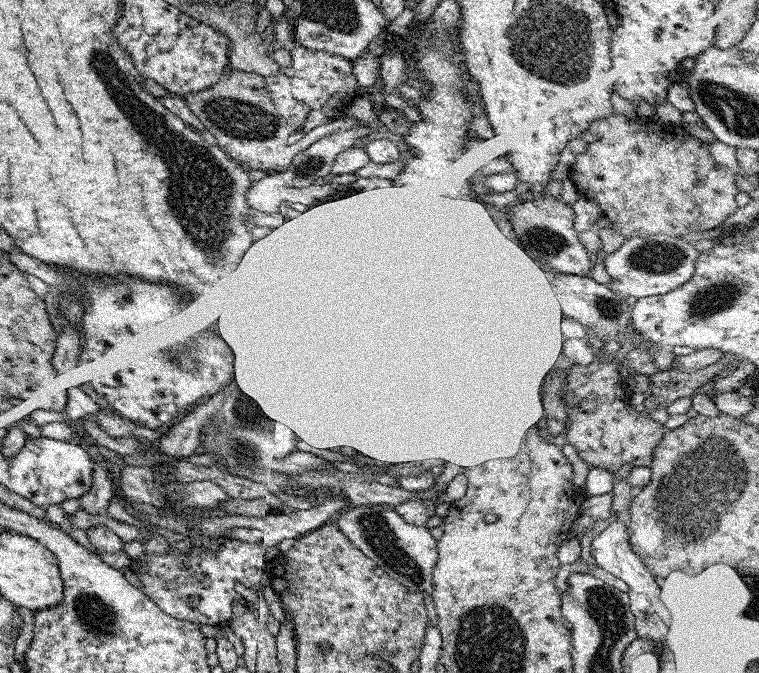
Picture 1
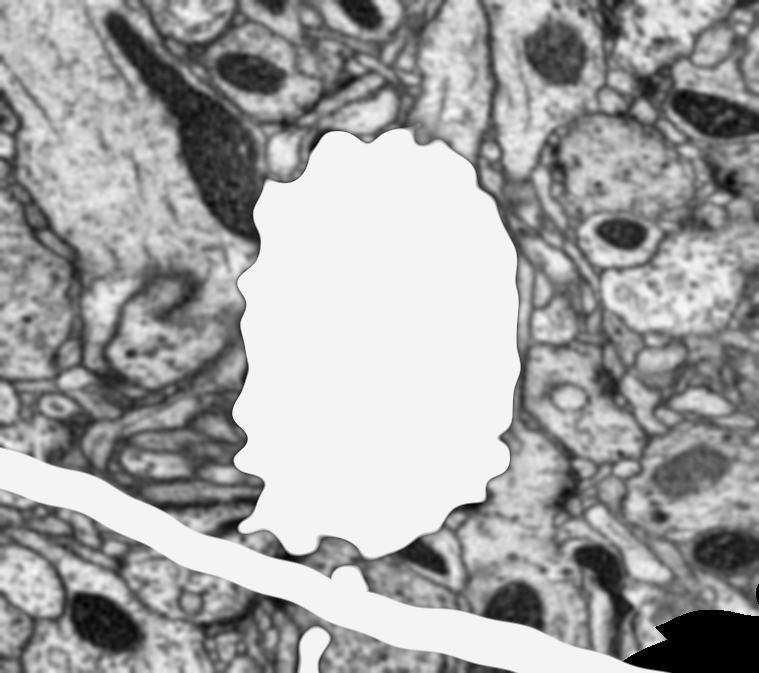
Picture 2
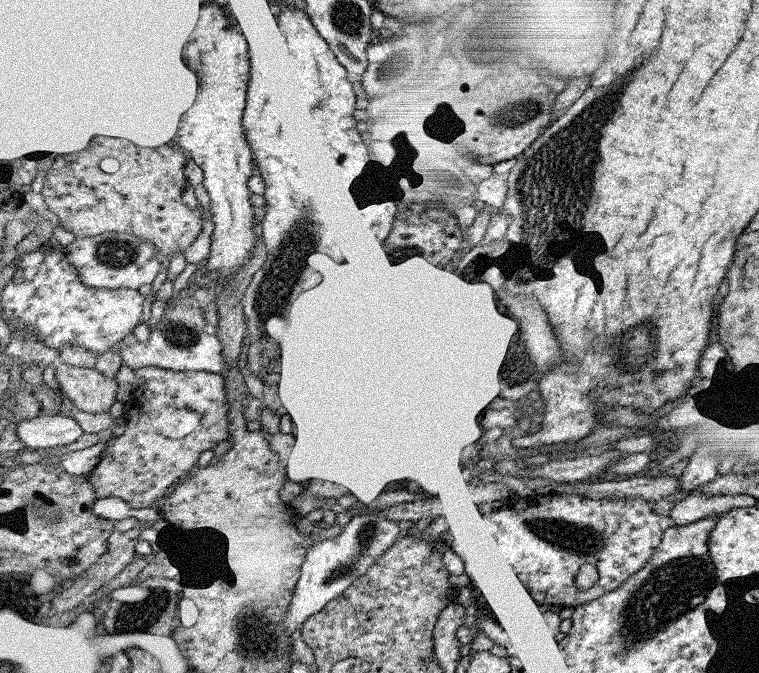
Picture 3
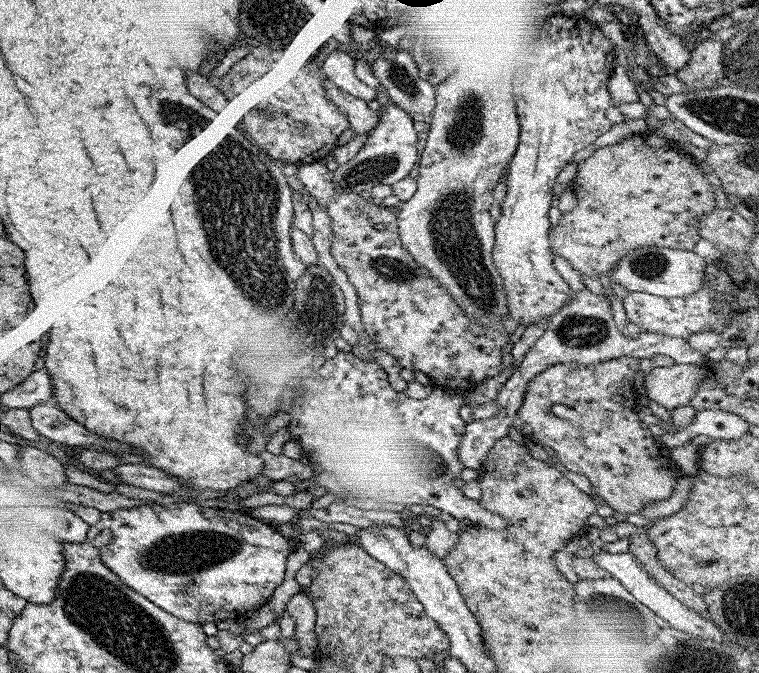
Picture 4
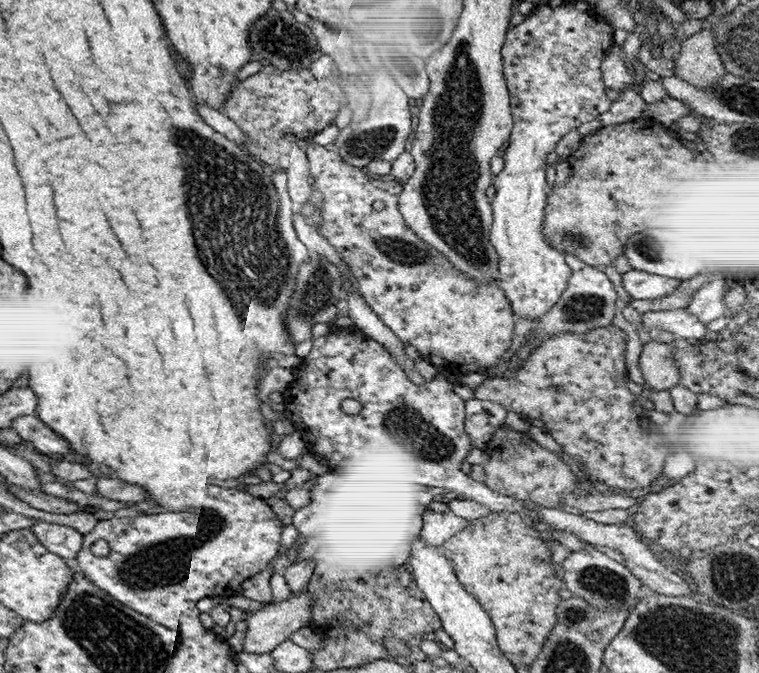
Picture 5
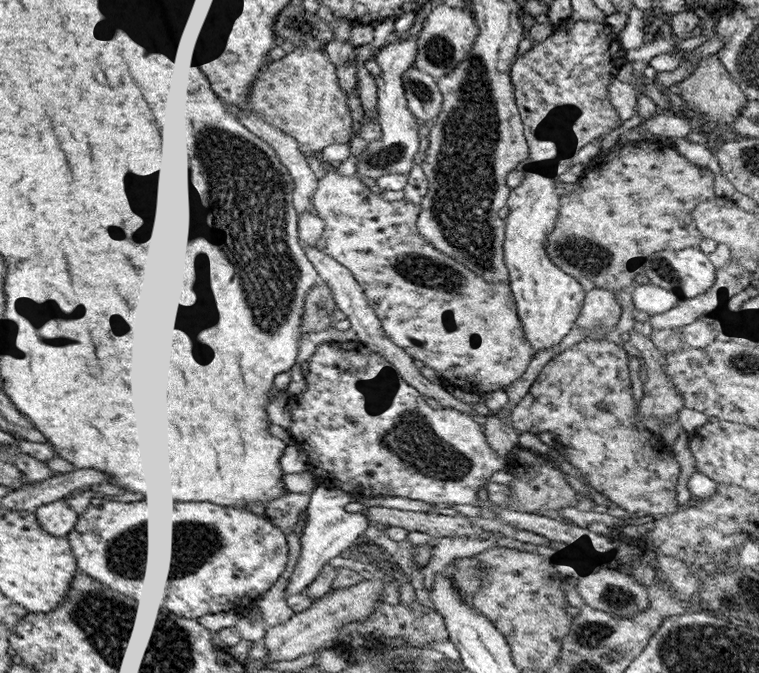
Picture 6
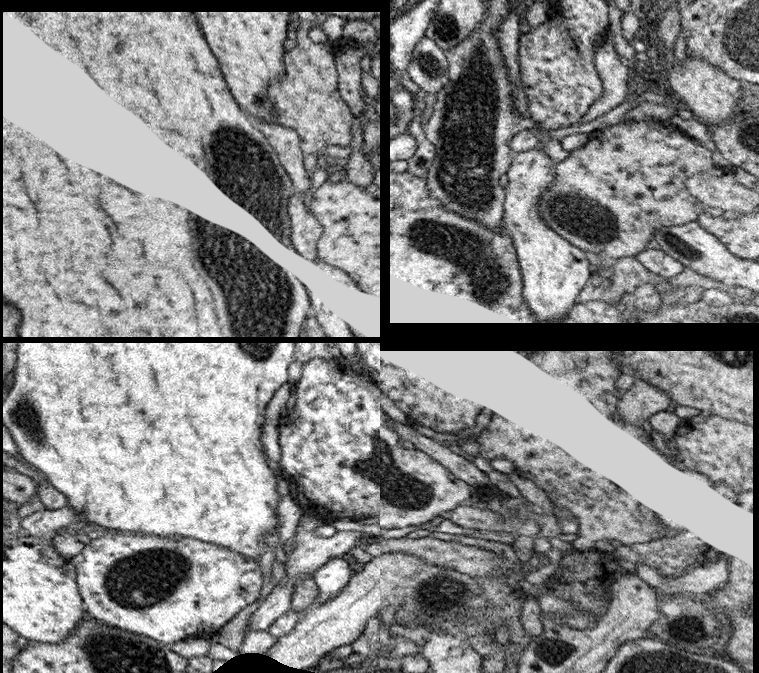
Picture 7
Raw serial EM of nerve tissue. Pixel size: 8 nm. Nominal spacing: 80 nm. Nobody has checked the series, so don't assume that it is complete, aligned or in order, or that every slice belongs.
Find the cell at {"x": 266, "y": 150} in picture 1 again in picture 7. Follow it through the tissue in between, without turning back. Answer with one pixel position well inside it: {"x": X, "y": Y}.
{"x": 307, "y": 98}

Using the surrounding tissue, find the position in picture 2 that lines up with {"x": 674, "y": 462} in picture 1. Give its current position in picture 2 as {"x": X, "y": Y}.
{"x": 663, "y": 454}

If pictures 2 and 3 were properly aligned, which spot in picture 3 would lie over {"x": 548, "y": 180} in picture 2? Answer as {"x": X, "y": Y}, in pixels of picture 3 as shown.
{"x": 195, "y": 205}

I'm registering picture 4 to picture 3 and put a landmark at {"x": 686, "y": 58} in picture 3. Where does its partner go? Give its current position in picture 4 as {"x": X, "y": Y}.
{"x": 79, "y": 68}

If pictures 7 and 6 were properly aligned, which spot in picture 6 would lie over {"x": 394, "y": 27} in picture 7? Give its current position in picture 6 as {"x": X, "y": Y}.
{"x": 387, "y": 59}

